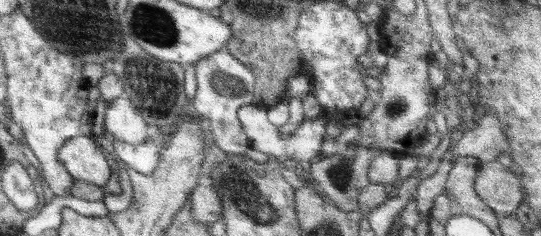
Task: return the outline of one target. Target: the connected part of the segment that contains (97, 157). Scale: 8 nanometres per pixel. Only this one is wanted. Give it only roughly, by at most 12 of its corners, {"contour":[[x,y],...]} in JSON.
{"contour":[[93,139],[67,140],[58,159],[75,179],[103,187],[109,162]]}

